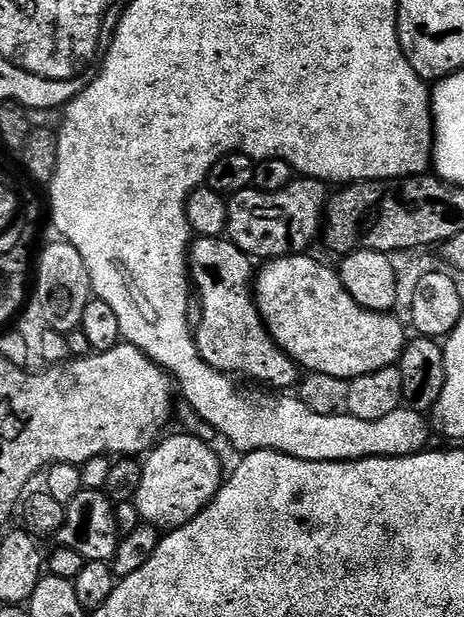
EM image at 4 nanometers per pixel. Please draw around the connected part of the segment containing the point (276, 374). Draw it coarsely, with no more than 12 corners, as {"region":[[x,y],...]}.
{"region":[[197,237],[204,360],[274,388],[288,357],[255,301],[253,259]]}

